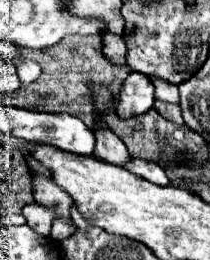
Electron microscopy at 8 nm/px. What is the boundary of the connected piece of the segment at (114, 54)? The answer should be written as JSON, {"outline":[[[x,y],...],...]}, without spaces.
{"outline":[[[105,33],[103,35],[103,55],[109,61],[113,61],[113,65],[127,65],[127,61],[125,61],[125,57],[127,57],[125,39],[121,35]]]}

